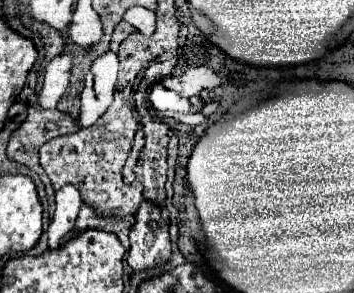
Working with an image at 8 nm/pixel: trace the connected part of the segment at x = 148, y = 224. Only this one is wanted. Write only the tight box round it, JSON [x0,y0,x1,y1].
[127,203,171,271]

